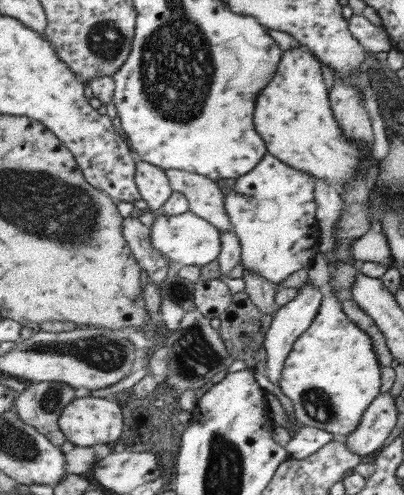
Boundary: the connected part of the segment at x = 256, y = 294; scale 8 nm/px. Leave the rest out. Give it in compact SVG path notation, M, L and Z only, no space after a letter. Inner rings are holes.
M242 265L242 278L246 283L245 290L250 294L252 303L255 303L263 313L277 313L281 305L277 302L276 284L258 275L256 271L245 269Z

